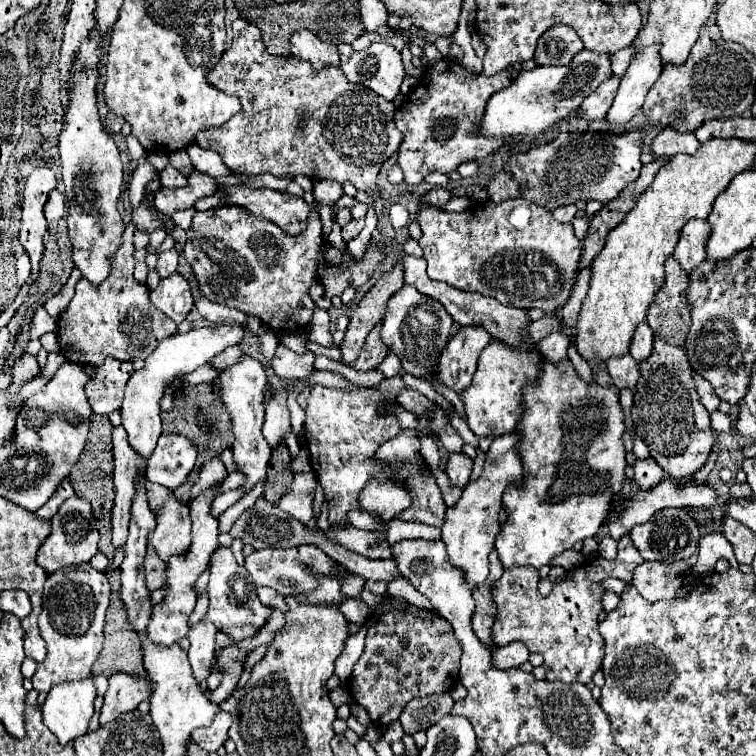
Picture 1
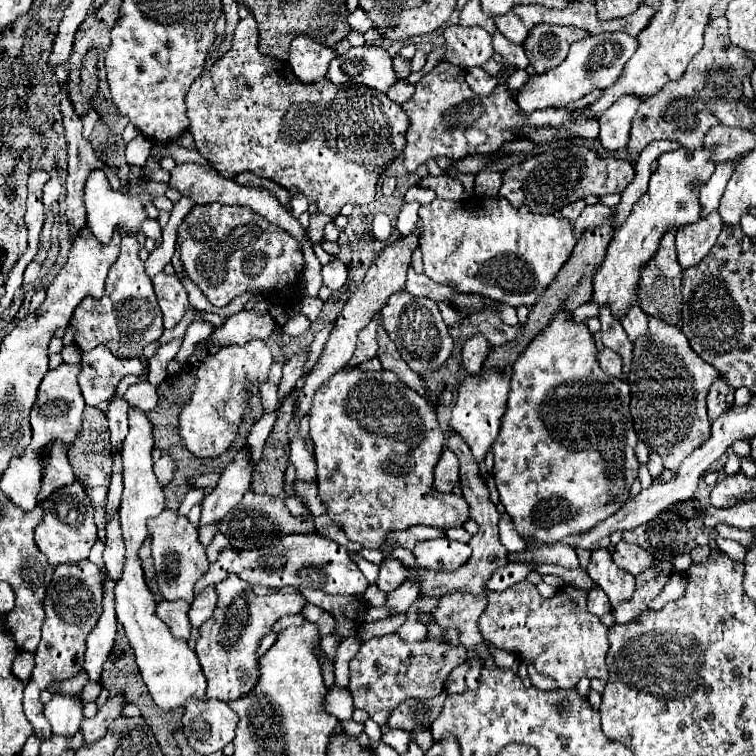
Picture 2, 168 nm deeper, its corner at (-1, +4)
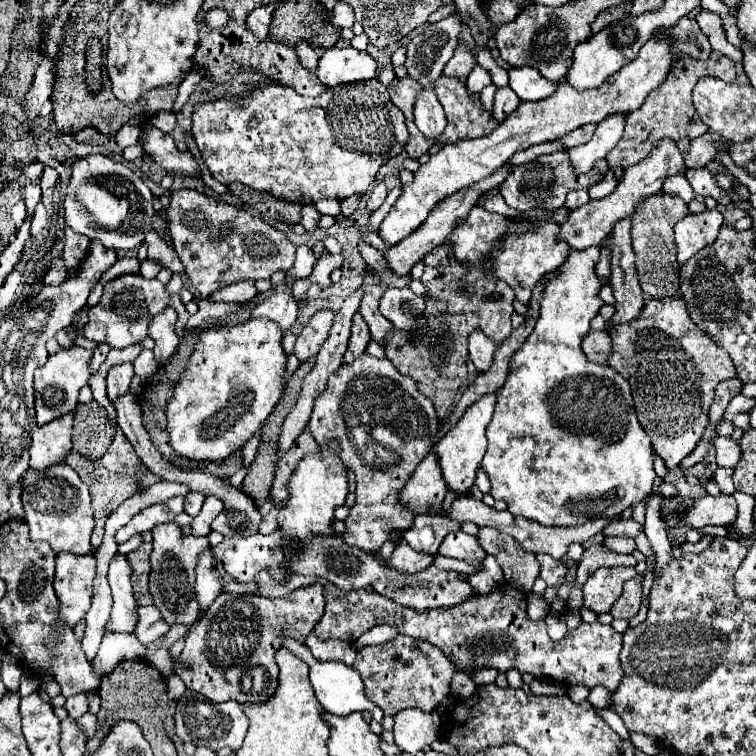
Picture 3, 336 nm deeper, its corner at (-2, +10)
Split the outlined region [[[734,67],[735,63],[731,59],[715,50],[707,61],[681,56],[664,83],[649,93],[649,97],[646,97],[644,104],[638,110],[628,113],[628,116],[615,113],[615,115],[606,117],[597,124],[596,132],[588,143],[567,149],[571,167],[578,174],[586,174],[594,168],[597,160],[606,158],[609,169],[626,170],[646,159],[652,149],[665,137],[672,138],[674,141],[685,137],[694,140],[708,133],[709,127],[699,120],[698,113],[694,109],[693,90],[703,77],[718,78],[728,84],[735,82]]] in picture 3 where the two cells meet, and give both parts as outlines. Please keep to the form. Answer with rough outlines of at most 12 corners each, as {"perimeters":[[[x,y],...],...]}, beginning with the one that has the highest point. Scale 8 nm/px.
{"perimeters":[[[681,56],[664,83],[626,116],[609,169],[646,159],[665,137],[708,133],[694,109],[703,77],[735,82],[735,63]],[[624,114],[597,124],[588,143],[568,148],[574,171],[586,174],[624,134]]]}

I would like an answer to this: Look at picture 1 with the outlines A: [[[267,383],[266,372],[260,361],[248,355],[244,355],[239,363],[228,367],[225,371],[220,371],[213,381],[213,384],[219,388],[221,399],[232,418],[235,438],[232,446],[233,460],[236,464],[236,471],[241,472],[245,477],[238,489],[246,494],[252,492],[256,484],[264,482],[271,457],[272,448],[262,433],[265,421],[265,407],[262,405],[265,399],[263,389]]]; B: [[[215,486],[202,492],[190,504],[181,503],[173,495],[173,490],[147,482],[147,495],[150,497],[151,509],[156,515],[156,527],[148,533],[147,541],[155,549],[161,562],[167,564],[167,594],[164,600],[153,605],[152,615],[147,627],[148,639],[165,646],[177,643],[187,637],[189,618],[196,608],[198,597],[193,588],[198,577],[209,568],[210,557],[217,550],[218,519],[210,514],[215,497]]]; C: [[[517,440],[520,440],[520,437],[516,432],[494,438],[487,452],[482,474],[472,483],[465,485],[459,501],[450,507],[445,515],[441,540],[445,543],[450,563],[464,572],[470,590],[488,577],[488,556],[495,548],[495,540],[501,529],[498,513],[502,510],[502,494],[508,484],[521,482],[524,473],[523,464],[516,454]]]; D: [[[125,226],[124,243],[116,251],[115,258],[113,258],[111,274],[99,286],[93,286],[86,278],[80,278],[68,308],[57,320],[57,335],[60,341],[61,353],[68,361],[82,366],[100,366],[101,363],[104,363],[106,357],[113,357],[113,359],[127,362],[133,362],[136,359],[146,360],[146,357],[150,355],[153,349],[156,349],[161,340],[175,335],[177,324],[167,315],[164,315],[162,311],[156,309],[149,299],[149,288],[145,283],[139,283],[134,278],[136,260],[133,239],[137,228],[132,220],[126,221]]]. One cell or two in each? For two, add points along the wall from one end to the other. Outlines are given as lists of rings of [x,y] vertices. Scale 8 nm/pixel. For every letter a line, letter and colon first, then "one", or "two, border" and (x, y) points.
A: one
B: two, border (188, 505), (188, 514), (191, 522), (190, 549), (185, 556), (173, 556), (166, 563)
C: one
D: one

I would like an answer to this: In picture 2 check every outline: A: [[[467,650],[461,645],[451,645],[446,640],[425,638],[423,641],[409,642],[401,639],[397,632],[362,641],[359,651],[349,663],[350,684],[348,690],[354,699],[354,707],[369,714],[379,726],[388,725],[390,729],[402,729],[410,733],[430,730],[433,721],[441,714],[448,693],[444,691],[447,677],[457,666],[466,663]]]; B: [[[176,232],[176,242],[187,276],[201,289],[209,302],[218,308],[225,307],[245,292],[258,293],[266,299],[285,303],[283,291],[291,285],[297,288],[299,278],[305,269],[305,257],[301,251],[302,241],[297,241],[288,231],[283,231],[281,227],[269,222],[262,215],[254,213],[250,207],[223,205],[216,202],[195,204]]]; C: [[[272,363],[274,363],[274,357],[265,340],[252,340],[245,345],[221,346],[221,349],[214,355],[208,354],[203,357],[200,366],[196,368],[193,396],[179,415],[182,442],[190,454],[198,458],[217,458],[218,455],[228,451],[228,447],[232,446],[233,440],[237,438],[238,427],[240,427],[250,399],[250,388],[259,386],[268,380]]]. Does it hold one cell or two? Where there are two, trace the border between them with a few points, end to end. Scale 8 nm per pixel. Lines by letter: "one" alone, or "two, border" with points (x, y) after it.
A: two, border (443, 691), (430, 698), (406, 698), (389, 715), (388, 724)
B: one
C: one

